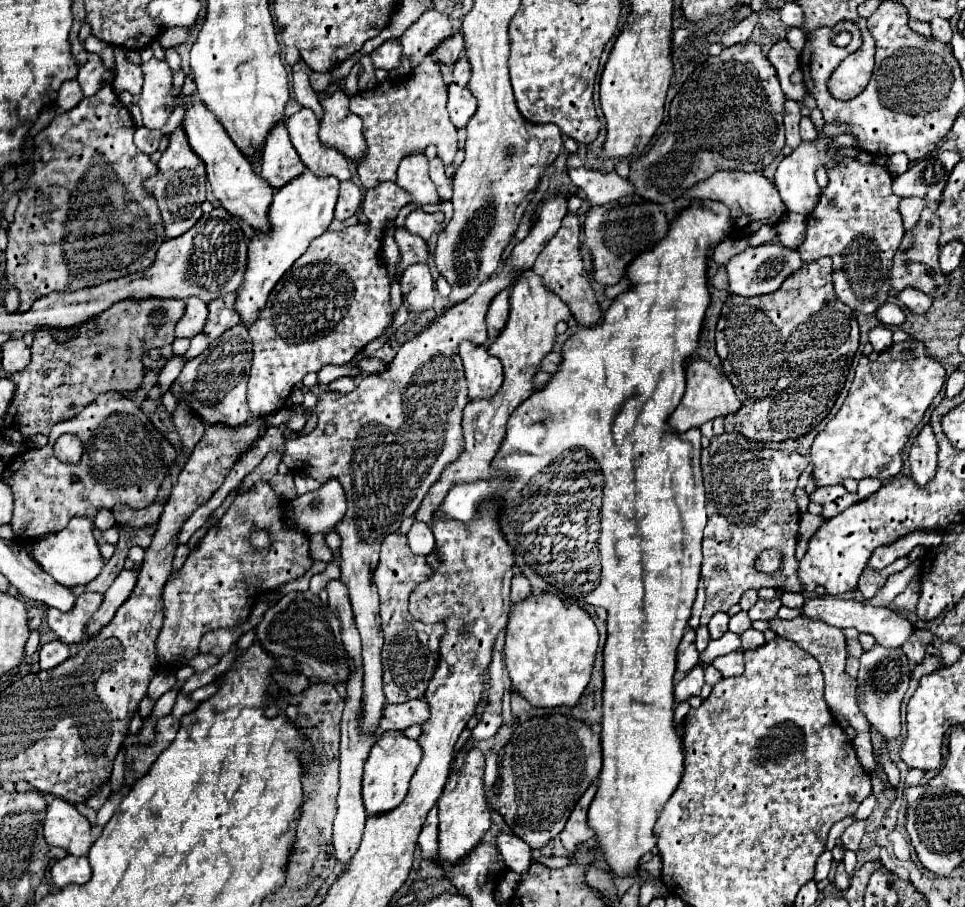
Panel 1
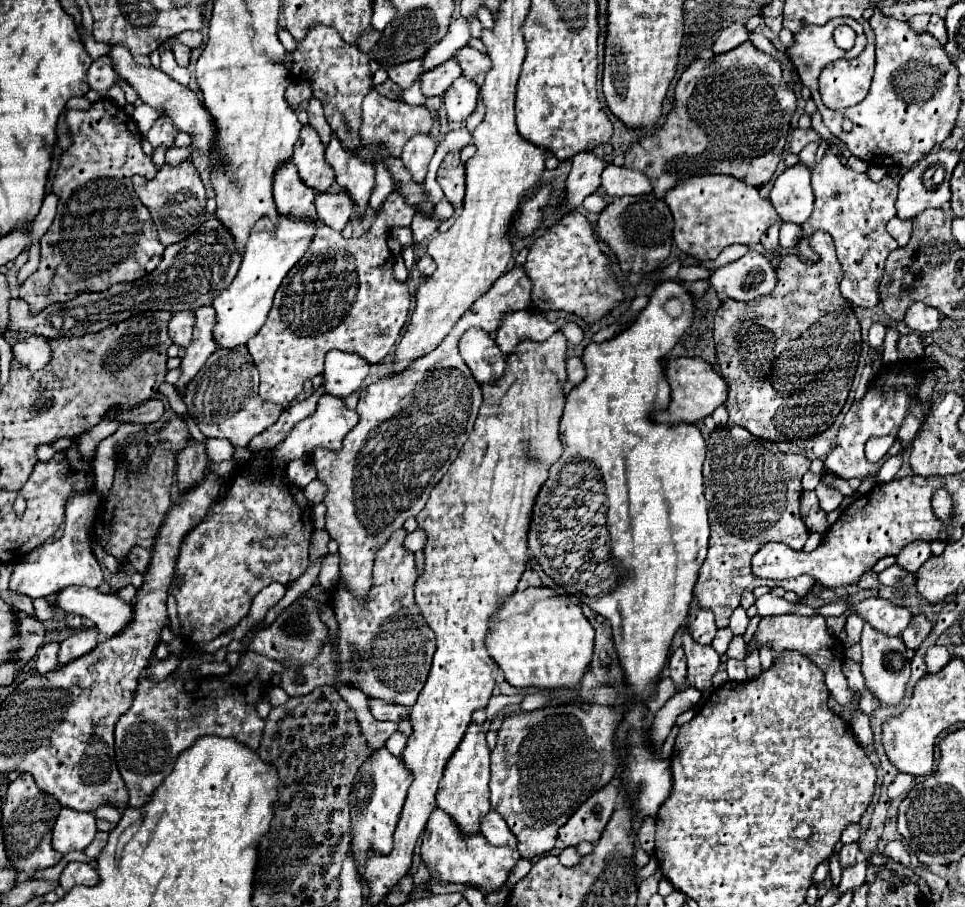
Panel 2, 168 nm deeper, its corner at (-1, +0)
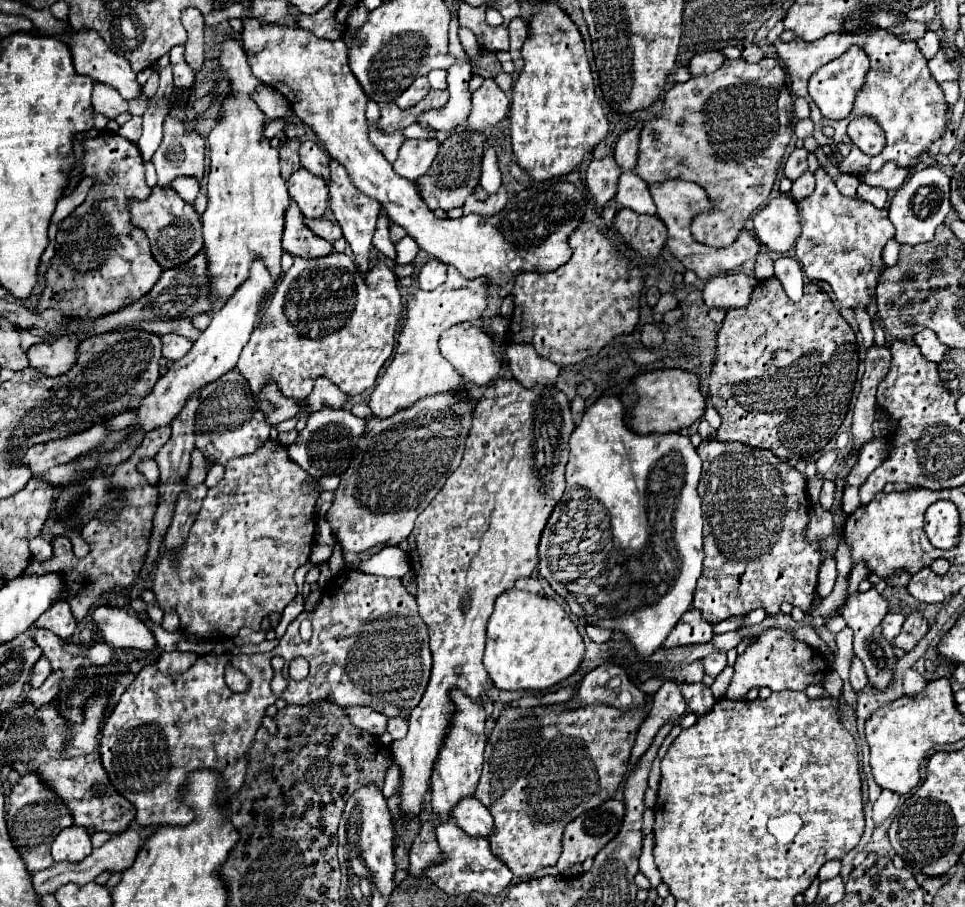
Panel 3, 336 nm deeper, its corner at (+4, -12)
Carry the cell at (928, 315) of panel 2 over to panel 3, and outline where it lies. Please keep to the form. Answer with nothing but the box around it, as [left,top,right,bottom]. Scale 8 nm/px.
[914,329,948,365]

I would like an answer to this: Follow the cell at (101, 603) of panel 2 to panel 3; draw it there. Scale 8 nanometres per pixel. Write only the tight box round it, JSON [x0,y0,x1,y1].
[92,607,156,651]

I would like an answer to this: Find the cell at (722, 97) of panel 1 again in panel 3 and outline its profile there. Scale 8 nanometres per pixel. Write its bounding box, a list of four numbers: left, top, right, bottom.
[634,57,792,247]

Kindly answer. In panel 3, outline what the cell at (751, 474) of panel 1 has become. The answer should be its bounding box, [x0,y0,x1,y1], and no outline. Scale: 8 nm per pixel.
[692,439,822,623]

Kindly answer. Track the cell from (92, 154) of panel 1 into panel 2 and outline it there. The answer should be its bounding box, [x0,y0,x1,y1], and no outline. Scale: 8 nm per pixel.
[19,97,165,315]

